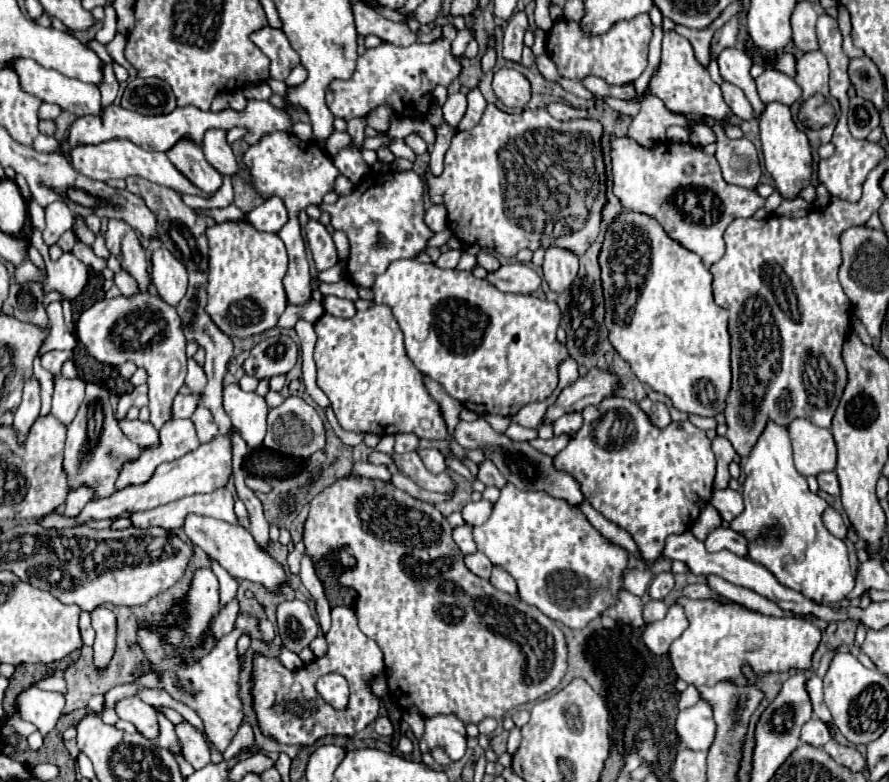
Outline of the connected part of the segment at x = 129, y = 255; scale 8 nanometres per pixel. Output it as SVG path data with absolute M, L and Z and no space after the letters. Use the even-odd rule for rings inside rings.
M109 220L109 228L105 232L105 246L115 258L119 258L121 268L125 268L125 272L129 272L137 280L139 290L147 292L151 278L147 272L145 250L141 248L135 230L121 220Z

